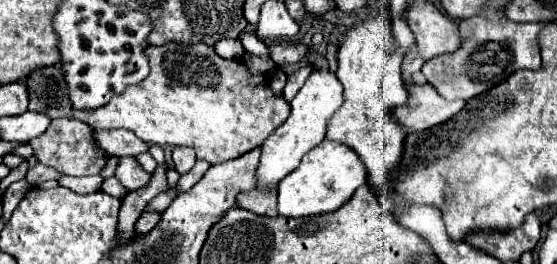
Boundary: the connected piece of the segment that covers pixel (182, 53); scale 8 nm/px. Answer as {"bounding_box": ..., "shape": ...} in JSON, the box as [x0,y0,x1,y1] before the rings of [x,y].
{"bounding_box":[21,42,289,164],"shape":[[[171,42],[159,48],[147,46],[145,56],[149,56],[149,76],[93,112],[79,112],[69,104],[69,88],[65,88],[61,66],[39,68],[21,80],[29,88],[29,110],[45,114],[51,120],[75,118],[93,130],[127,128],[147,144],[191,146],[197,158],[209,164],[221,164],[251,152],[289,116],[289,104],[285,98],[273,96],[267,76],[253,76],[251,80],[239,60],[223,60],[207,44],[197,42],[187,46]]]}

